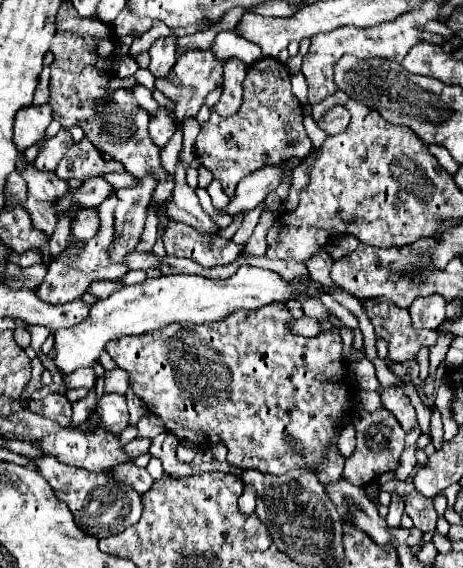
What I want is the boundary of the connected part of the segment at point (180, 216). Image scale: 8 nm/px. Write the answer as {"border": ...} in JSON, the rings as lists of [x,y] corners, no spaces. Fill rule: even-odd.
{"border":[[[180,159],[176,165],[175,193],[171,203],[163,209],[163,203],[155,207],[155,215],[165,215],[167,221],[183,221],[191,227],[197,227],[201,233],[215,233],[217,225],[211,221],[211,217],[201,209],[199,199],[195,195],[195,189],[191,189],[186,181],[186,169]]]}

